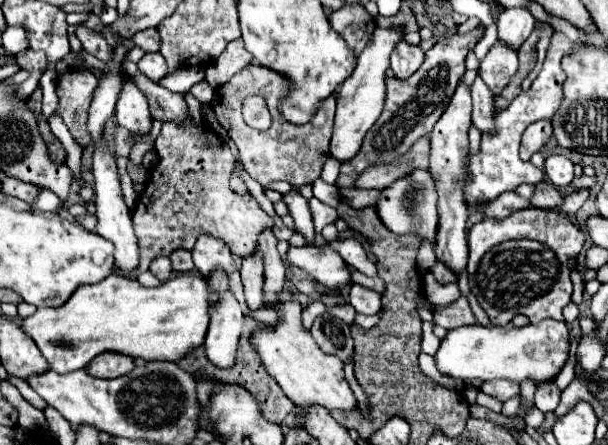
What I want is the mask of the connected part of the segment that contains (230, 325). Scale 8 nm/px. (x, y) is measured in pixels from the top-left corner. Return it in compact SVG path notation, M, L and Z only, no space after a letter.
M221 267L213 269L205 281L219 297L217 303L211 303L213 307L209 307L211 321L205 337L207 359L217 367L231 367L235 363L235 349L241 335L243 311L229 289L229 277Z

